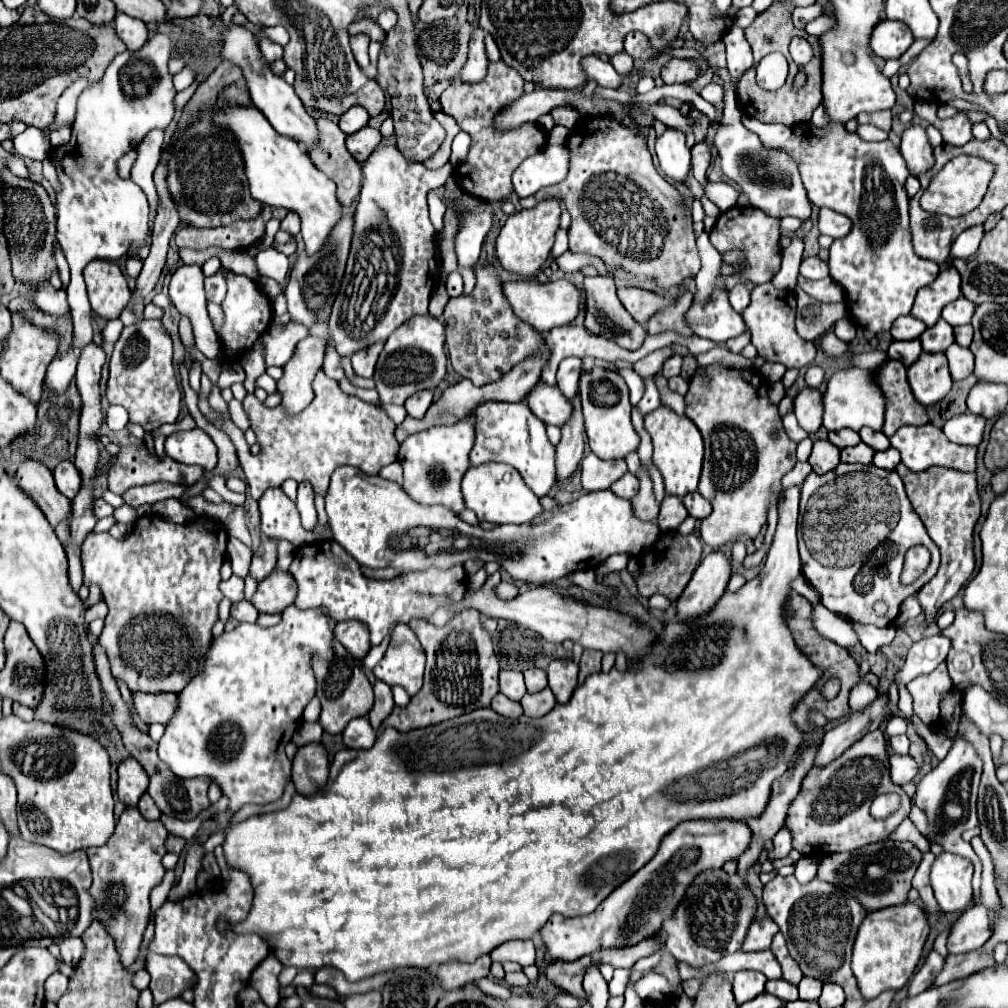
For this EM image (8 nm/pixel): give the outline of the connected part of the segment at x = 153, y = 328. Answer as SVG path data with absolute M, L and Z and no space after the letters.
M143 319L123 327L109 361L107 399L129 411L129 421L153 431L163 423L175 423L181 411L182 391L175 377L171 337L159 319Z

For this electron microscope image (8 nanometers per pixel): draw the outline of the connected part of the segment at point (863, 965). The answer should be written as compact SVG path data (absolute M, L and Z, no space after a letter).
M903 903L897 907L885 907L881 911L867 913L857 931L851 961L851 969L863 999L873 999L887 989L901 989L911 979L921 959L927 935L927 915L915 903Z

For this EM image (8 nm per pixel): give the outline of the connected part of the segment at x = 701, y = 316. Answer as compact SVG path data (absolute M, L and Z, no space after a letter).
M713 291L705 303L693 301L685 319L695 335L711 341L727 341L745 331L741 315L729 307L727 291Z

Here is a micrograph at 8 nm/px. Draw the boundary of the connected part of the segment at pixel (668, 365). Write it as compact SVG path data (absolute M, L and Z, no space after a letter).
M675 357L675 359L667 359L661 373L663 377L673 377L673 375L679 375L681 373L681 365L683 365L683 357Z

